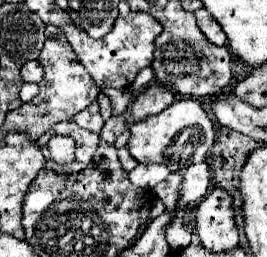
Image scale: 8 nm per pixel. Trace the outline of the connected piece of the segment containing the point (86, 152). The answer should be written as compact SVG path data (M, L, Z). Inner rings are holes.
M72 120L59 122L51 128L47 134L43 134L39 140L39 146L41 146L41 152L47 156L47 164L45 168L49 170L55 170L55 172L63 172L63 174L75 174L75 172L81 172L83 168L87 168L87 164L93 160L93 154L97 150L97 144L99 144L99 134L95 132L89 132L89 130L83 130L79 128ZM55 134L67 134L69 138L75 140L75 160L71 164L57 164L51 160L49 156L49 150L47 150L47 142L55 136Z

